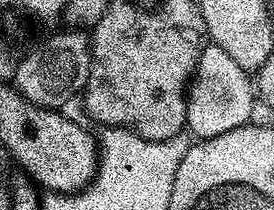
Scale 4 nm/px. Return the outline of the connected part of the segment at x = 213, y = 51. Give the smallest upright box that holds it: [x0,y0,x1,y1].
[186,43,256,140]

